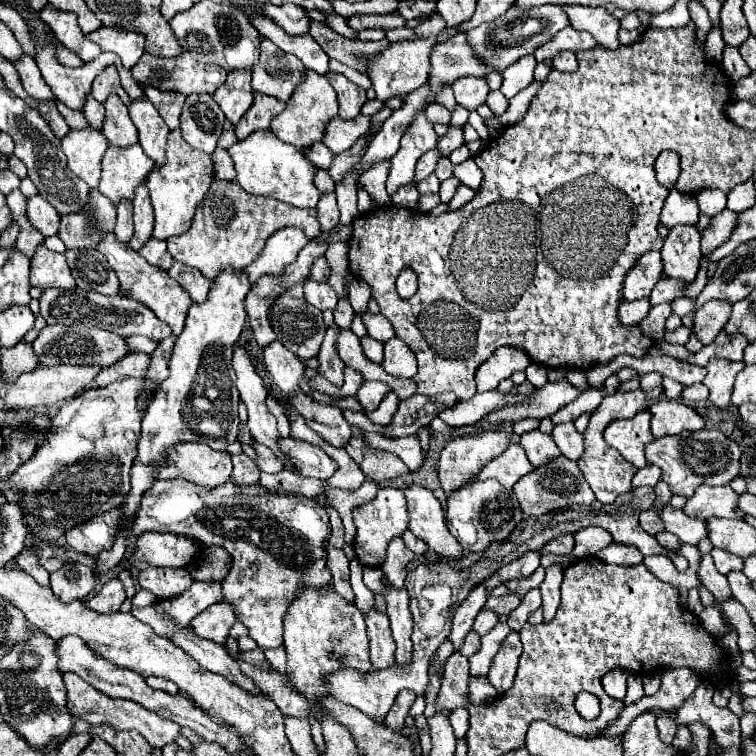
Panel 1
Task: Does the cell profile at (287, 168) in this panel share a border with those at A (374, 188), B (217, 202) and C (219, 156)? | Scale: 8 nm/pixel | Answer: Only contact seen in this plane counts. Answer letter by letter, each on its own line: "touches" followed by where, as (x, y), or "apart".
A: apart
B: touches (291, 204)
C: touches (233, 163)

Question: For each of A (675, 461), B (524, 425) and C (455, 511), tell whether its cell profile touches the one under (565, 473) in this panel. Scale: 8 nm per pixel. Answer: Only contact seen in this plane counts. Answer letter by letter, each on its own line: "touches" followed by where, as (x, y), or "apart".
A: apart
B: apart
C: touches (518, 502)

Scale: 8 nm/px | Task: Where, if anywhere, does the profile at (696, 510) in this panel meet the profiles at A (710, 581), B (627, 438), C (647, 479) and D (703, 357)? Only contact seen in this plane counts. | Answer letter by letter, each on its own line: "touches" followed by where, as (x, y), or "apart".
A: apart
B: apart
C: apart
D: apart

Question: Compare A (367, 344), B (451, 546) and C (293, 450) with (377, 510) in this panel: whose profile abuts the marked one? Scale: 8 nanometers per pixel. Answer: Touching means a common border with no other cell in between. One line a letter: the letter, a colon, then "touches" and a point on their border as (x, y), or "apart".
A: apart
B: touches (406, 507)
C: apart

